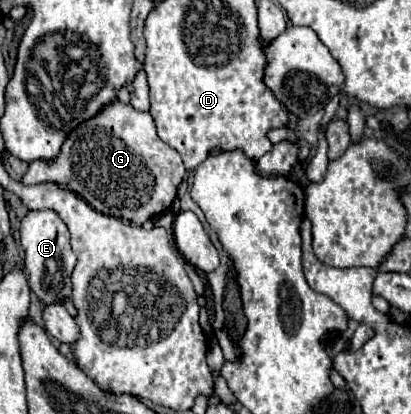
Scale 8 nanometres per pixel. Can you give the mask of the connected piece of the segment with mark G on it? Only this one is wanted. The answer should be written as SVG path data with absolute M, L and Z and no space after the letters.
M116 98L102 106L96 116L80 122L66 136L56 158L30 162L22 184L56 182L82 196L102 214L144 224L172 206L184 174L180 154L160 140L150 112L138 112Z

